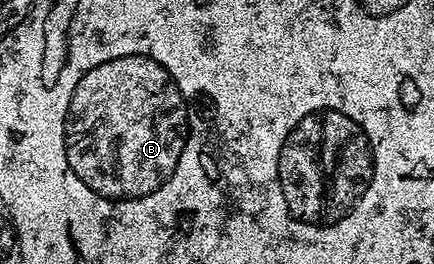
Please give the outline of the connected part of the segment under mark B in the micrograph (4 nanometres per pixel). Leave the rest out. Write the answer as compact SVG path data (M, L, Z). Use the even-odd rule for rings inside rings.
M125 55L117 59L109 59L93 71L85 71L73 87L73 99L69 99L69 109L63 109L65 123L59 138L63 141L63 161L67 161L67 173L91 193L91 197L99 197L99 201L107 201L107 205L131 205L131 201L147 201L147 197L155 197L155 193L163 193L171 181L175 181L175 173L179 173L179 165L183 165L183 153L187 153L187 145L191 145L191 133L195 133L195 121L191 121L191 97L183 93L183 85L179 85L179 77L169 72L157 59L149 59L149 55Z

